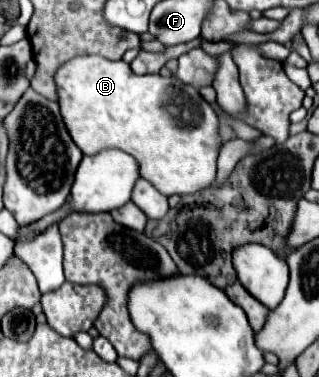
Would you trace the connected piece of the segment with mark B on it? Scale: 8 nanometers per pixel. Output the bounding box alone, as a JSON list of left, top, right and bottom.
[55,56,221,196]

